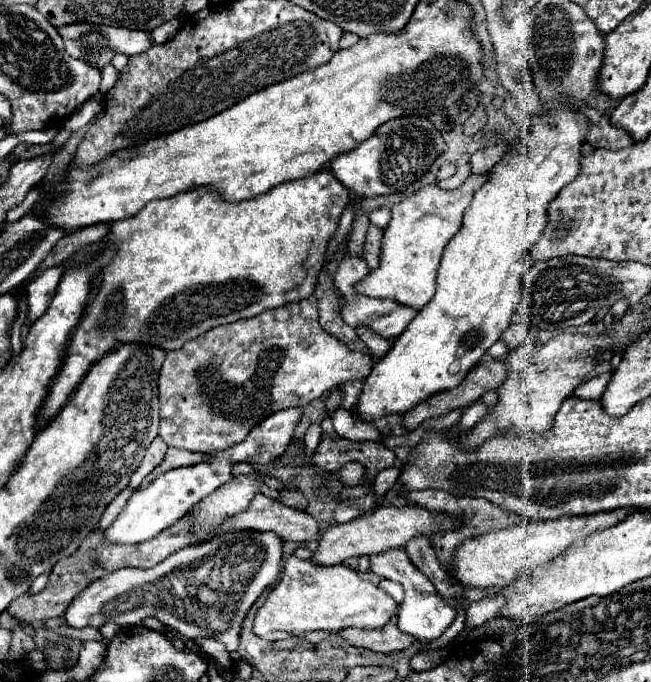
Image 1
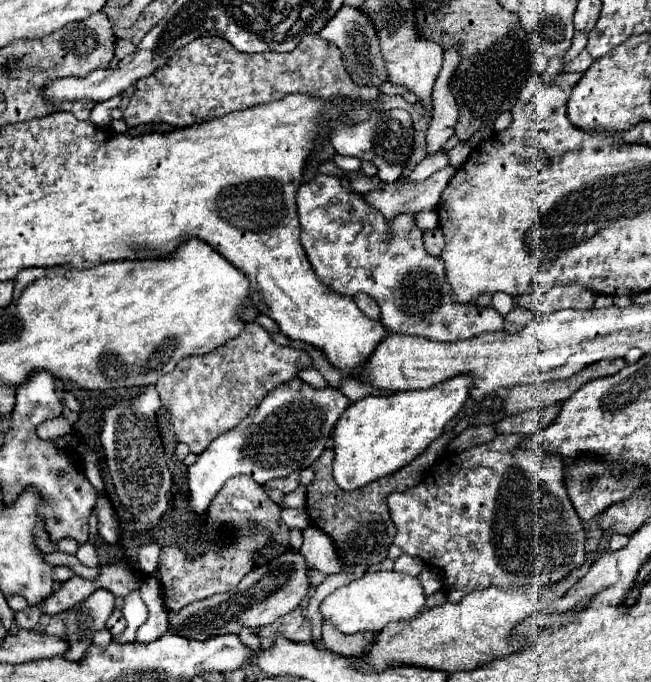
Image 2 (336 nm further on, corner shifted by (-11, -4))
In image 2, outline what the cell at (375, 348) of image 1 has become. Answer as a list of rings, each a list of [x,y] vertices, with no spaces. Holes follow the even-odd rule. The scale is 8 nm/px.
[[[358,292],[356,294],[356,304],[358,304],[358,308],[366,314],[366,316],[370,316],[370,318],[380,318],[380,308],[378,308],[378,304],[372,300],[372,298],[368,298],[366,294],[362,294],[362,292]]]

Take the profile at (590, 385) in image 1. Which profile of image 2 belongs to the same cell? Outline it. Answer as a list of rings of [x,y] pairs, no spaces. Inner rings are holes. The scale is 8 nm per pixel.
[[[556,404],[552,408],[542,408],[542,410],[526,410],[508,418],[502,418],[500,422],[494,424],[496,434],[534,434],[542,428],[546,428],[554,418],[556,412],[560,410],[562,404]]]

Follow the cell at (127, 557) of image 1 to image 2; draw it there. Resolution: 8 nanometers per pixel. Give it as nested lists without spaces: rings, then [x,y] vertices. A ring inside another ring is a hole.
[[[248,476],[230,478],[220,488],[220,492],[216,494],[216,500],[208,508],[206,532],[212,532],[220,528],[222,524],[228,524],[228,528],[232,528],[234,532],[232,544],[228,544],[228,548],[224,548],[224,552],[220,554],[216,552],[216,548],[212,548],[212,544],[200,542],[206,548],[206,552],[194,560],[188,560],[186,554],[176,546],[162,548],[158,572],[162,578],[166,608],[172,612],[178,612],[180,608],[184,608],[186,604],[194,600],[202,600],[220,592],[230,592],[232,588],[236,588],[236,584],[240,584],[240,580],[254,568],[252,554],[258,548],[262,548],[268,540],[272,540],[274,530],[278,528],[278,522],[280,522],[280,508],[268,498],[266,490],[260,484],[256,484]]]

